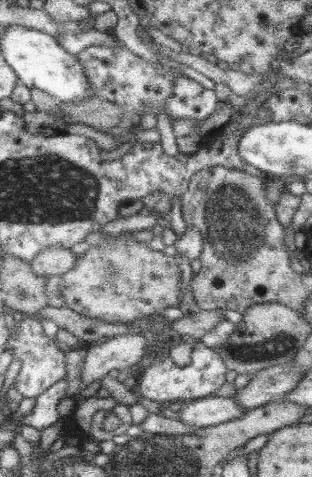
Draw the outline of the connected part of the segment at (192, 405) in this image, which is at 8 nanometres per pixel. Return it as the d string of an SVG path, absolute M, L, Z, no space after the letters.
M216 395L186 401L179 411L181 420L188 426L206 428L243 417L248 411L234 399Z

